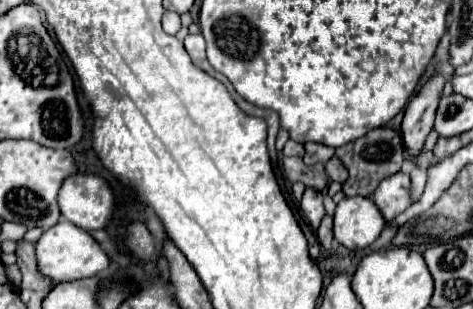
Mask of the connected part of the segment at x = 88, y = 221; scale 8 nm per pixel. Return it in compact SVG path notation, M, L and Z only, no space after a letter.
M77 174L63 182L59 190L59 208L69 222L87 232L95 232L111 224L117 198L105 178Z

